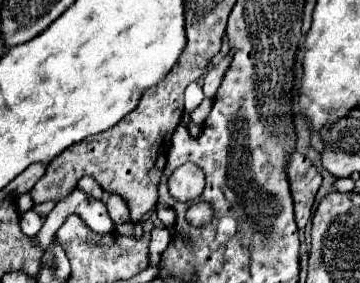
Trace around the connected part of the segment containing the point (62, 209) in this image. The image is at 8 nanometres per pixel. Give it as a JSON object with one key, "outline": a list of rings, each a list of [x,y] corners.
{"outline":[[[75,190],[71,196],[61,200],[47,214],[47,220],[45,220],[41,230],[34,237],[39,248],[43,248],[43,250],[49,248],[51,238],[55,236],[55,232],[59,230],[59,226],[65,222],[65,218],[69,214],[79,214],[81,220],[97,234],[109,234],[109,232],[115,230],[115,224],[107,214],[107,206],[101,200],[95,200],[95,198],[87,196],[85,192]]]}

